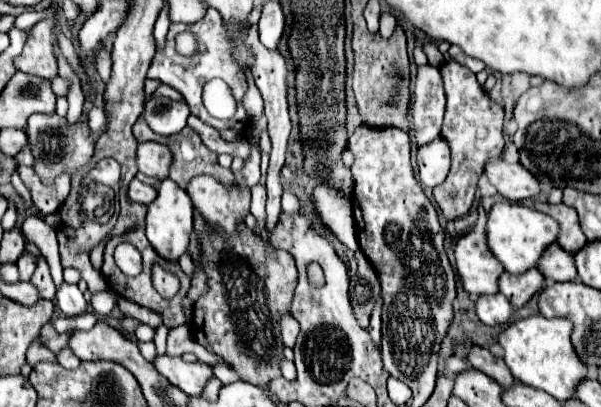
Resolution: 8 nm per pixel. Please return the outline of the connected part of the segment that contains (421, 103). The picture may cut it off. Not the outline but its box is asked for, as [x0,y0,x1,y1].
[411,65,445,149]

